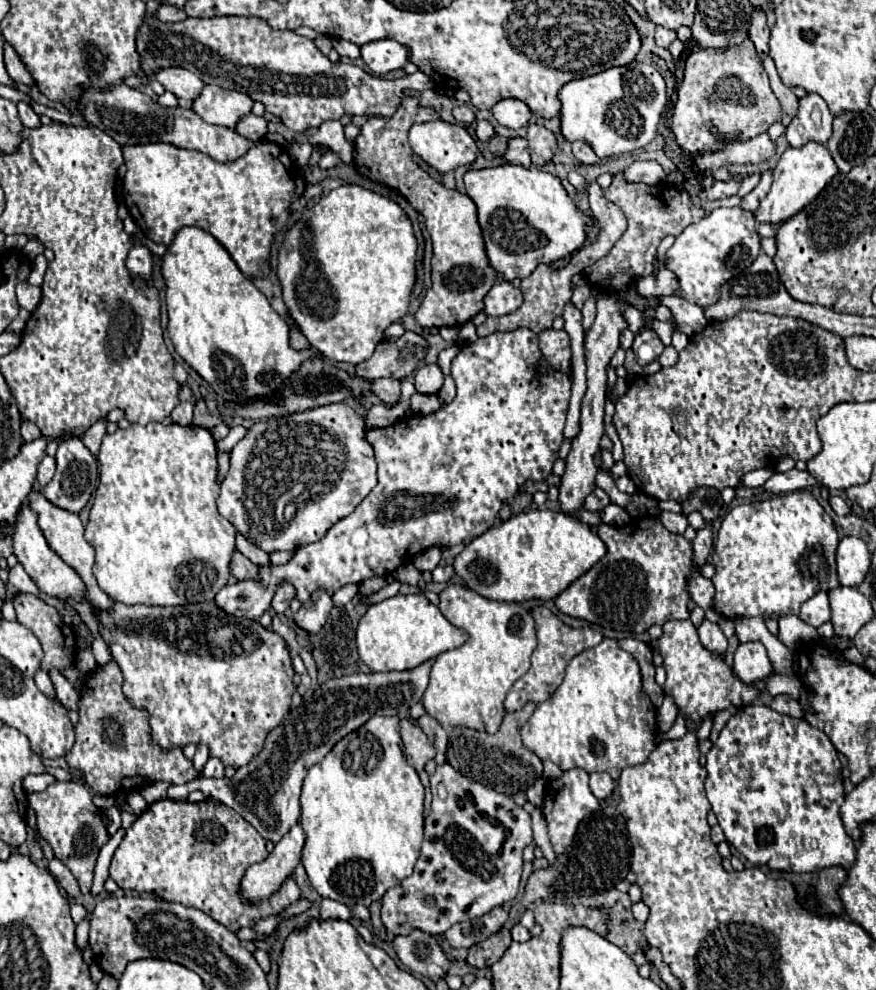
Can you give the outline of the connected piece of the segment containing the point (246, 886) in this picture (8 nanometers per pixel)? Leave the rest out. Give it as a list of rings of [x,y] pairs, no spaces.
[[[297,823],[279,843],[275,843],[271,855],[267,855],[261,863],[253,863],[239,883],[243,903],[261,903],[275,895],[275,891],[279,891],[285,879],[299,865],[303,843],[305,833],[301,823]]]

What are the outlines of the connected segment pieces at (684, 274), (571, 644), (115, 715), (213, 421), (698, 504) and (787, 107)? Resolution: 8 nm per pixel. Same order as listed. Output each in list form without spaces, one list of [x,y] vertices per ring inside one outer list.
[[[741,207],[713,209],[701,221],[685,227],[667,251],[667,267],[679,279],[679,297],[699,307],[715,303],[719,299],[719,287],[757,259],[761,253],[759,241],[753,213]]]
[[[539,605],[539,607],[533,607],[529,611],[535,619],[535,629],[537,629],[537,639],[539,639],[539,645],[537,649],[533,651],[531,655],[531,669],[515,681],[515,685],[511,687],[511,691],[507,693],[507,699],[505,699],[505,709],[507,711],[517,711],[521,709],[527,701],[533,701],[533,703],[543,703],[547,701],[553,691],[559,687],[559,683],[563,681],[563,675],[565,675],[565,667],[567,663],[579,655],[581,651],[585,649],[591,649],[595,645],[601,643],[603,635],[591,627],[581,627],[581,629],[575,629],[575,627],[569,627],[565,625],[555,613],[551,613],[547,607]]]
[[[109,661],[103,667],[97,667],[93,675],[85,679],[87,691],[79,701],[79,723],[75,727],[75,745],[67,753],[67,765],[73,769],[79,769],[97,795],[113,795],[113,793],[131,793],[139,791],[143,785],[153,781],[167,781],[167,783],[187,783],[199,777],[199,773],[193,769],[191,761],[185,759],[181,749],[163,751],[149,743],[149,723],[147,723],[147,711],[135,709],[127,703],[123,691],[121,691],[123,675],[115,661]]]
[[[197,399],[197,403],[195,403],[195,417],[193,417],[193,423],[199,425],[199,427],[207,427],[207,429],[211,429],[211,427],[215,427],[215,425],[219,423],[219,419],[213,417],[213,415],[207,411],[207,407],[203,405],[203,399]]]
[[[701,487],[699,491],[691,491],[687,499],[679,501],[681,505],[681,515],[689,515],[691,511],[699,511],[707,523],[713,523],[719,515],[725,517],[727,505],[721,499],[721,493],[711,487]]]
[[[767,57],[767,59],[763,61],[763,67],[765,67],[767,75],[769,75],[771,89],[773,89],[775,97],[779,99],[779,103],[781,103],[781,107],[783,107],[781,123],[783,123],[783,125],[789,125],[789,123],[791,123],[791,119],[793,119],[793,117],[795,117],[795,113],[797,113],[799,99],[797,99],[797,95],[795,95],[791,89],[787,89],[787,87],[783,85],[783,81],[779,79],[779,73],[777,73],[775,63],[773,63],[773,59],[771,59],[771,57]]]

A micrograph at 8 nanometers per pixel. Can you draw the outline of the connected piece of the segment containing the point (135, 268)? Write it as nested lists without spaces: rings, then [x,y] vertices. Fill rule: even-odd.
[[[137,245],[129,251],[125,265],[133,277],[143,277],[145,281],[149,281],[151,279],[151,267],[153,267],[153,255],[147,247]]]

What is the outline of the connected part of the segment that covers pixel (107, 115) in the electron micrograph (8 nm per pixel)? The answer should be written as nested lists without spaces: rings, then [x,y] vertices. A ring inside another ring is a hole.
[[[119,85],[111,89],[109,93],[89,89],[85,91],[77,107],[93,127],[99,127],[107,135],[111,135],[119,145],[139,145],[139,143],[163,141],[163,143],[171,143],[177,147],[185,147],[185,149],[197,149],[221,163],[235,161],[237,157],[247,153],[249,147],[253,147],[251,141],[231,131],[229,127],[209,125],[199,115],[195,115],[191,109],[161,107],[157,101],[153,101],[145,93],[125,87],[125,85]]]

